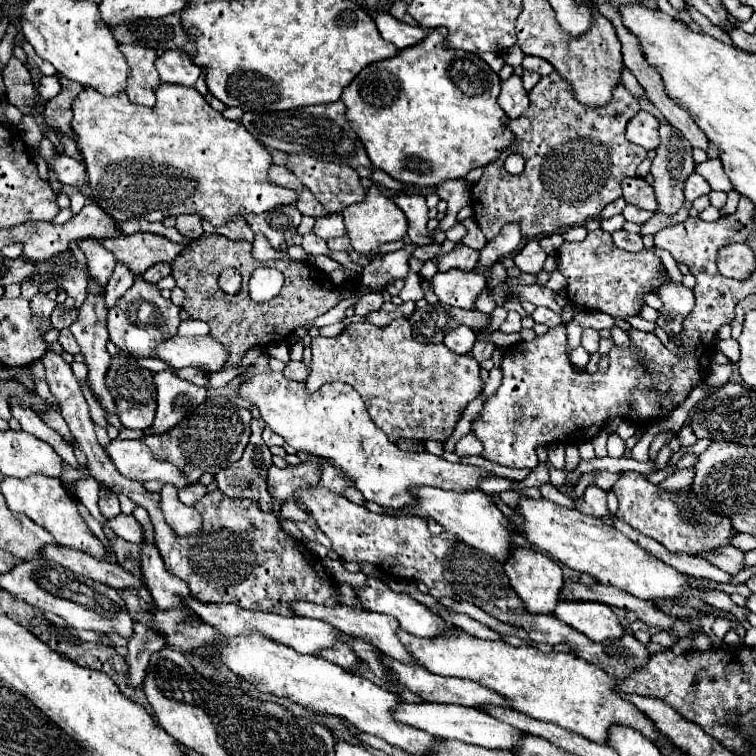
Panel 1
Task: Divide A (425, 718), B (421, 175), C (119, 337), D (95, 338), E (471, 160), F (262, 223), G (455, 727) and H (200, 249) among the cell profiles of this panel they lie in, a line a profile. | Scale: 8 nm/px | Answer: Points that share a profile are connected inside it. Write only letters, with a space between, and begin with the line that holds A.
A G
B E
C
D
F
H

